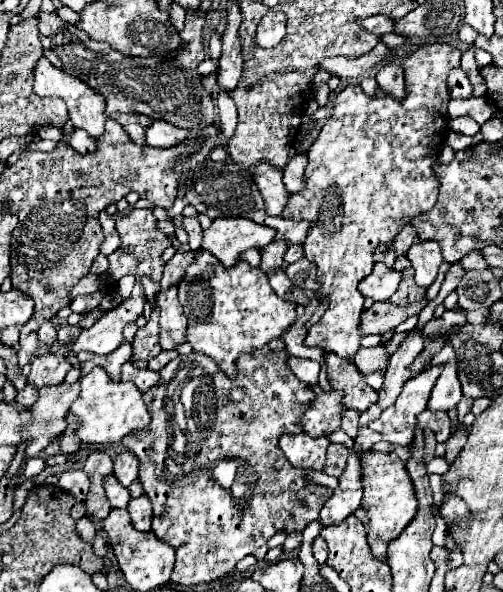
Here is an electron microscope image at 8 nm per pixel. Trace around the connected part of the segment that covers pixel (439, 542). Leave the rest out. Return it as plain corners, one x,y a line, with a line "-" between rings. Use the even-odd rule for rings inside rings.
440,511
435,515
436,528
433,532
432,542
435,546
447,546
451,550
460,550
453,539
446,535
446,526

